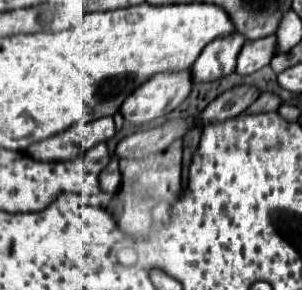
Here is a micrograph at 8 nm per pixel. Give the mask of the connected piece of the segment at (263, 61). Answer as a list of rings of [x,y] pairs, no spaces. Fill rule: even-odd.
[[[276,35],[256,39],[256,41],[246,41],[236,59],[236,73],[250,75],[250,73],[270,65],[270,61],[272,61],[272,57],[276,57],[276,53],[278,53]]]

